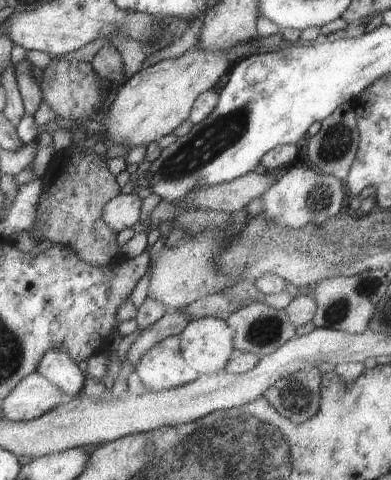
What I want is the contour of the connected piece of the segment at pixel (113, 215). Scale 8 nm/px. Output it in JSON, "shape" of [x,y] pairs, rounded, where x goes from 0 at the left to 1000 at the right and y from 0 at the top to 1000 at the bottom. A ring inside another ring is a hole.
{"shape":[[[345,402],[292,408],[279,423],[263,431],[261,452],[294,485],[315,477],[345,473],[361,460],[363,415]]]}

